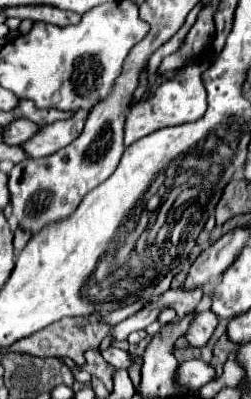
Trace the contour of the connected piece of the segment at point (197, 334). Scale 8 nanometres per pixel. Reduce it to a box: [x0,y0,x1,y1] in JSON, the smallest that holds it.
[185,310,217,348]

